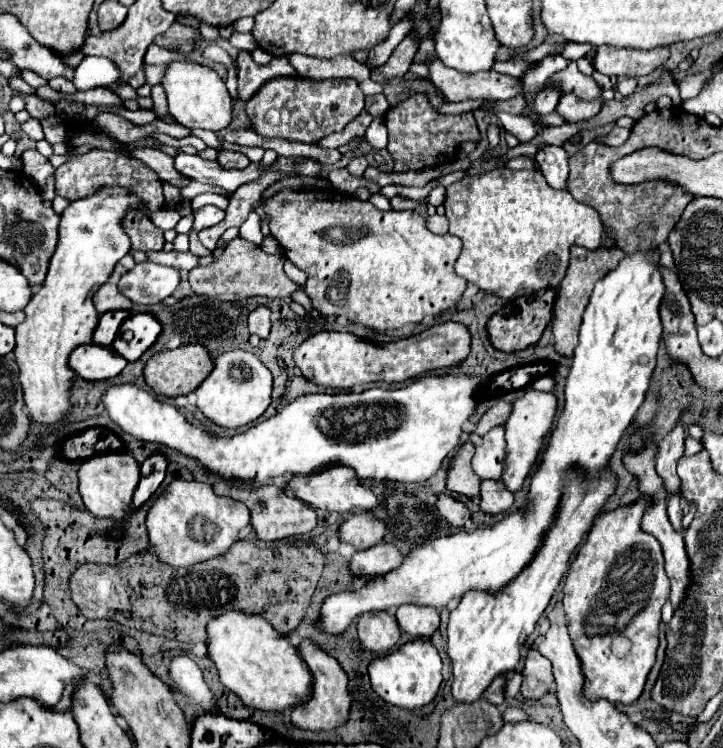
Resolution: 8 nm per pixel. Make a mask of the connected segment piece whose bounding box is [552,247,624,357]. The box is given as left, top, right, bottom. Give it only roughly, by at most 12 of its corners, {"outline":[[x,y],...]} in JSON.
{"outline":[[570,249],[552,311],[554,349],[572,357],[596,281],[620,249]]}

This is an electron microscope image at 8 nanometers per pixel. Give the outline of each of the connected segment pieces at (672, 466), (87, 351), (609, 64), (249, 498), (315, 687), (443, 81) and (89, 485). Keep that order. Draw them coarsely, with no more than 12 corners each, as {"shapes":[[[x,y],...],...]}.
{"shapes":[[[684,423],[658,443],[656,473],[668,493],[680,491],[684,455]],[[96,343],[70,355],[70,369],[84,381],[116,377],[128,361]],[[600,45],[594,69],[616,77],[644,77],[670,57],[660,49]],[[214,485],[248,507],[260,541],[316,527],[316,511],[278,485]],[[312,641],[300,655],[314,675],[312,699],[290,715],[300,729],[348,721],[348,675]],[[430,65],[448,101],[512,99],[522,81],[488,71],[464,75]],[[130,453],[82,461],[84,507],[118,521],[132,505],[140,465]]]}

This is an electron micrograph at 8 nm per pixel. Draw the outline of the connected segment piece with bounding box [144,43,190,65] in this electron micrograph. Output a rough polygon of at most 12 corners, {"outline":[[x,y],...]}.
{"outline":[[150,45],[144,57],[148,65],[168,64],[189,57]]}

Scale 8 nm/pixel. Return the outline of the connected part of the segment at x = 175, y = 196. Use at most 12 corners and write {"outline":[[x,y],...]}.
{"outline":[[161,183],[164,207],[175,209],[181,199],[180,189]]}

